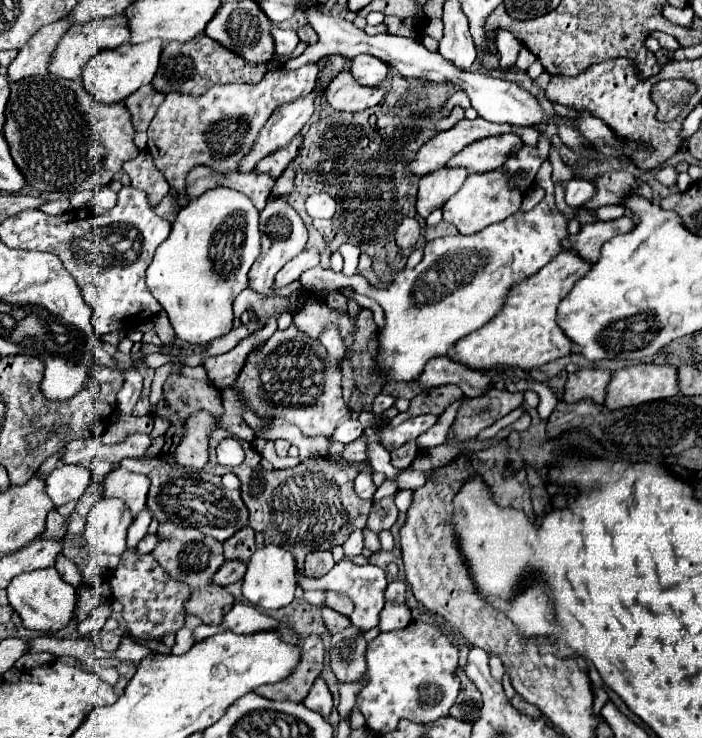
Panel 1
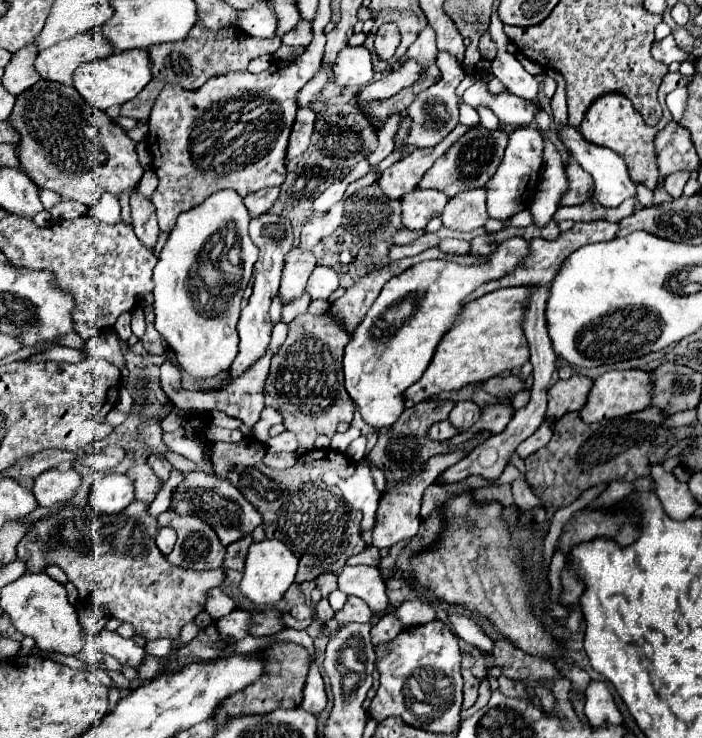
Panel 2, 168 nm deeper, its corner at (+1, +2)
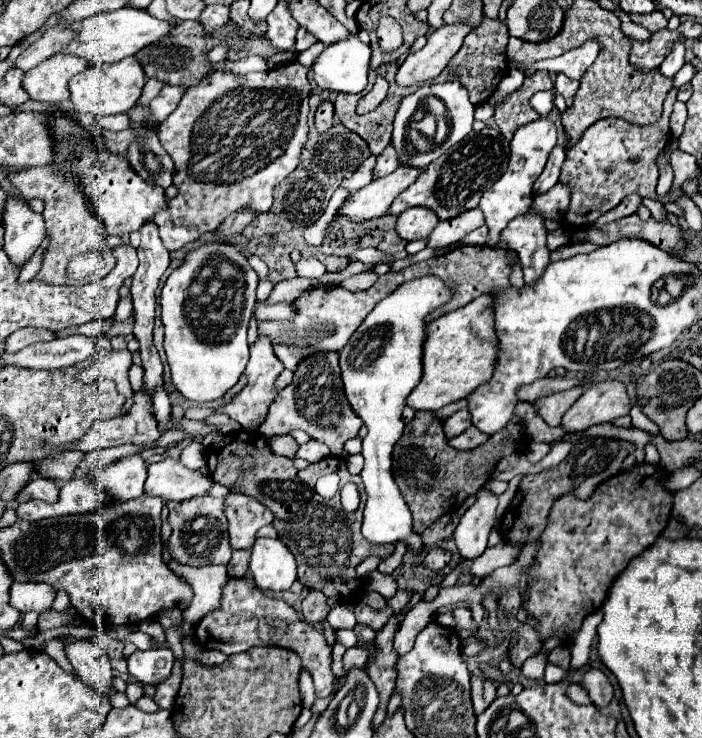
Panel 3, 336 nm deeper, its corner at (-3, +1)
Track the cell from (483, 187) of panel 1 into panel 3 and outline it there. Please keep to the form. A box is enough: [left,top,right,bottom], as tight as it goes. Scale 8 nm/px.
[427,207,483,247]

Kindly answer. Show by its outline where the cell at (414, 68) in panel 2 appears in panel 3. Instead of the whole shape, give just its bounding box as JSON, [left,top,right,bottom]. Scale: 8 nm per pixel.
[395,23,471,87]

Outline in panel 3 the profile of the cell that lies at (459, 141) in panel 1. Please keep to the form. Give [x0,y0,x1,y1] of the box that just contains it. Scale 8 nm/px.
[341,167,421,221]

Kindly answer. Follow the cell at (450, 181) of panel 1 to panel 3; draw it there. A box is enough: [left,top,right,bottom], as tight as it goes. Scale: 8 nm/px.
[397,207,437,241]

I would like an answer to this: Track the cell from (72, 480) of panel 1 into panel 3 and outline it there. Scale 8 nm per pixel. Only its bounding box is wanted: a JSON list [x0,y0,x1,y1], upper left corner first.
[17,477,59,503]

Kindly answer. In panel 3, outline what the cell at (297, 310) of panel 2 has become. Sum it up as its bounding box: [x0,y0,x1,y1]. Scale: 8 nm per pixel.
[255,301,297,321]

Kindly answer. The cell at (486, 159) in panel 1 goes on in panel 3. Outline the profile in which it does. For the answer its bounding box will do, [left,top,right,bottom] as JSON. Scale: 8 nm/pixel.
[389,127,509,219]

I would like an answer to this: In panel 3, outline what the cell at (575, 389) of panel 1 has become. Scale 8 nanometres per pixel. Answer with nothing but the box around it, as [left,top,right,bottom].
[535,387,585,427]

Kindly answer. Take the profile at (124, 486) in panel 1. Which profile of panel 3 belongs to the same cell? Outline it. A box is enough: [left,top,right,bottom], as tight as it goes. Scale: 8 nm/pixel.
[145,459,211,501]

